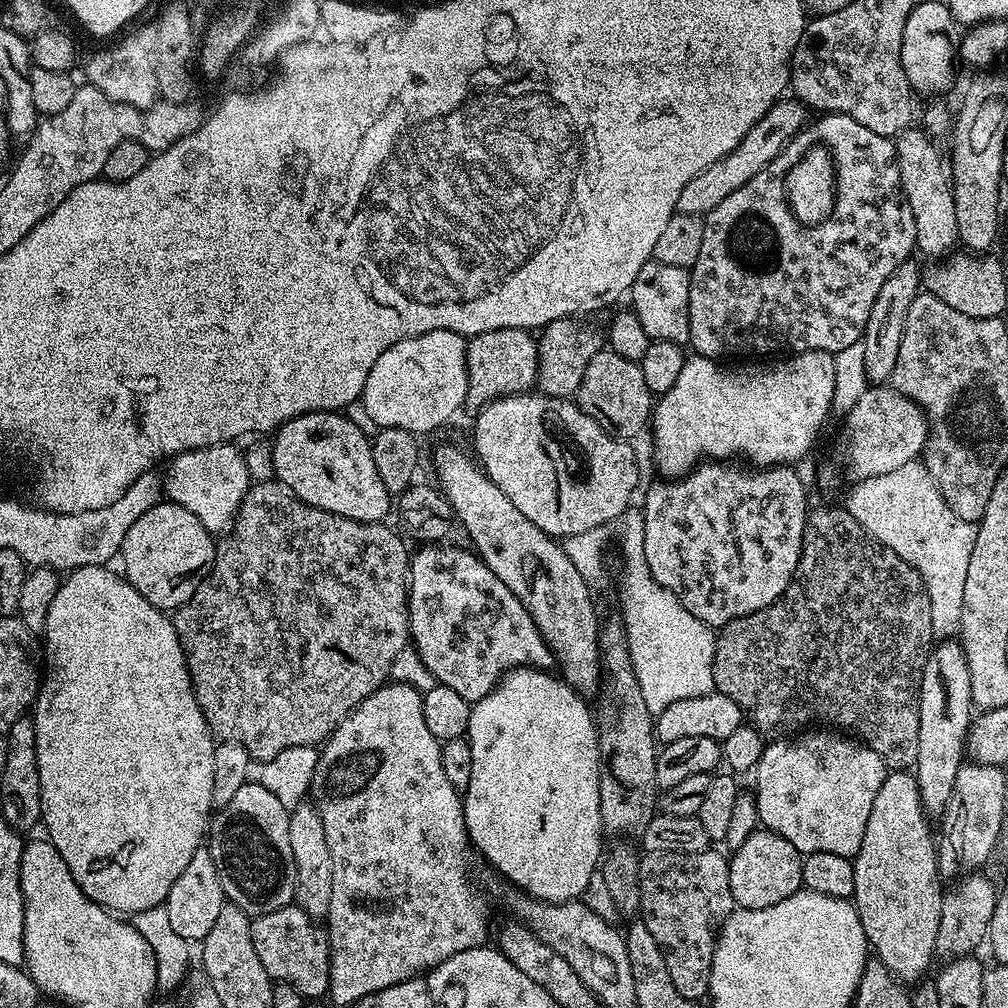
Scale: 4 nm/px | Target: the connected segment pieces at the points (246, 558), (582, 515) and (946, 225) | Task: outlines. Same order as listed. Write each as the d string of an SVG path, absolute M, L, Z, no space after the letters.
M273 478L271 480L261 480L253 483L249 487L248 493L244 495L244 501L240 504L240 515L236 517L236 525L232 531L227 533L219 541L216 550L216 561L210 570L210 574L198 586L198 590L194 590L194 594L186 601L180 608L175 609L174 615L171 617L172 625L176 627L176 633L180 639L180 645L184 651L184 657L188 663L188 673L192 679L192 689L196 695L198 706L202 710L202 714L208 723L208 729L212 731L213 737L217 741L233 740L242 746L246 746L249 757L253 761L268 761L282 752L282 750L289 750L291 747L310 747L323 745L324 741L331 736L332 731L337 728L348 715L363 702L370 694L374 694L380 688L383 688L388 676L392 672L392 667L396 664L396 659L404 652L404 647L409 647L410 633L408 631L408 586L410 583L410 548L404 545L405 537L399 531L391 532L388 529L387 523L381 522L378 524L367 524L366 522L358 522L350 518L342 518L338 514L330 514L326 510L318 510L312 508L306 502L302 502L295 494L291 492L286 485L280 483L279 480Z
M543 394L532 395L504 396L501 400L495 400L493 404L488 404L479 411L477 416L480 417L476 420L476 433L473 434L472 440L476 443L474 456L480 467L494 482L494 486L498 486L498 490L502 490L502 494L506 494L506 498L510 498L510 502L514 502L514 506L518 506L518 510L522 510L522 514L526 514L526 518L530 518L530 522L534 522L534 526L538 526L538 530L542 530L550 537L567 538L574 534L586 534L586 530L602 528L619 521L624 513L629 511L631 504L628 503L631 502L632 495L635 494L636 487L640 484L640 464L636 461L635 450L631 448L633 445L626 440L617 440L615 436L602 430L602 426L598 426L598 422L594 422L594 418L590 418L590 414L586 414L580 409L579 403L573 402L571 399L563 400Z
M909 128L895 141L899 180L911 214L914 215L917 249L930 256L929 259L940 260L955 249L959 236L951 179L945 161L943 164L933 143L935 141L920 128Z

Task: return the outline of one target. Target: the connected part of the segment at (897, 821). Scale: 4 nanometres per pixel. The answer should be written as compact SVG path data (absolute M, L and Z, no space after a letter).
M892 770L885 775L882 790L874 798L870 818L866 821L866 834L862 834L862 846L852 860L854 866L854 894L852 900L862 922L875 959L881 960L905 985L923 981L936 956L938 926L942 918L942 902L945 889L940 888L942 877L937 860L938 840L932 837L928 825L929 813L924 811L915 775L908 770Z

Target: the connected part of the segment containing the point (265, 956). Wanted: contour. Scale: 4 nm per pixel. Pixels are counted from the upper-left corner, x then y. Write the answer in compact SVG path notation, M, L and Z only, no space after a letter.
M293 902L282 910L274 910L270 914L251 917L250 942L254 942L254 950L258 953L258 962L262 962L262 970L277 984L294 986L304 997L328 996L328 934L320 928L315 919L306 914L306 910Z

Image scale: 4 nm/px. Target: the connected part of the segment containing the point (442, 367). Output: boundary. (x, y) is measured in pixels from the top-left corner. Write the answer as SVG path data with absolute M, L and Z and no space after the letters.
M430 330L420 336L408 336L394 342L394 346L390 346L382 358L374 362L374 370L370 370L370 378L366 378L362 397L365 414L376 423L377 429L397 428L423 434L442 427L459 408L465 407L464 399L468 389L467 350L465 337L450 330Z

